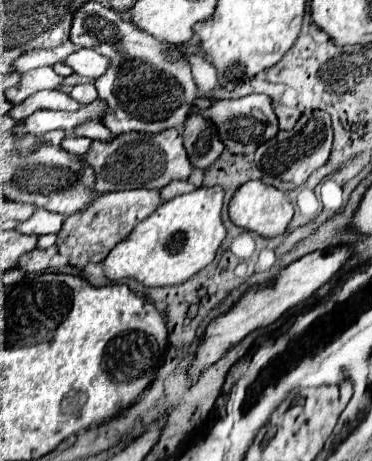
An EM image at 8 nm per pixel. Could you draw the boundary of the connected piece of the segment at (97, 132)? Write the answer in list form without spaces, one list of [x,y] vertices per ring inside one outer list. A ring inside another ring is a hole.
[[[83,122],[79,126],[75,126],[75,136],[85,136],[85,138],[99,138],[99,140],[111,140],[113,134],[107,132],[107,128],[103,128],[99,122]]]

